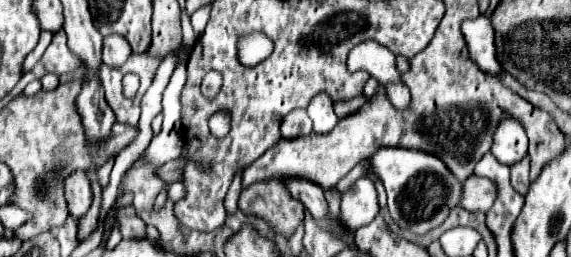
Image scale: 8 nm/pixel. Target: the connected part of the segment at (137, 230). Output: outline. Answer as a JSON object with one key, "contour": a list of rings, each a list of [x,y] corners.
{"contour":[[[120,216],[118,226],[120,226],[120,234],[124,240],[146,236],[146,224],[138,216]]]}

